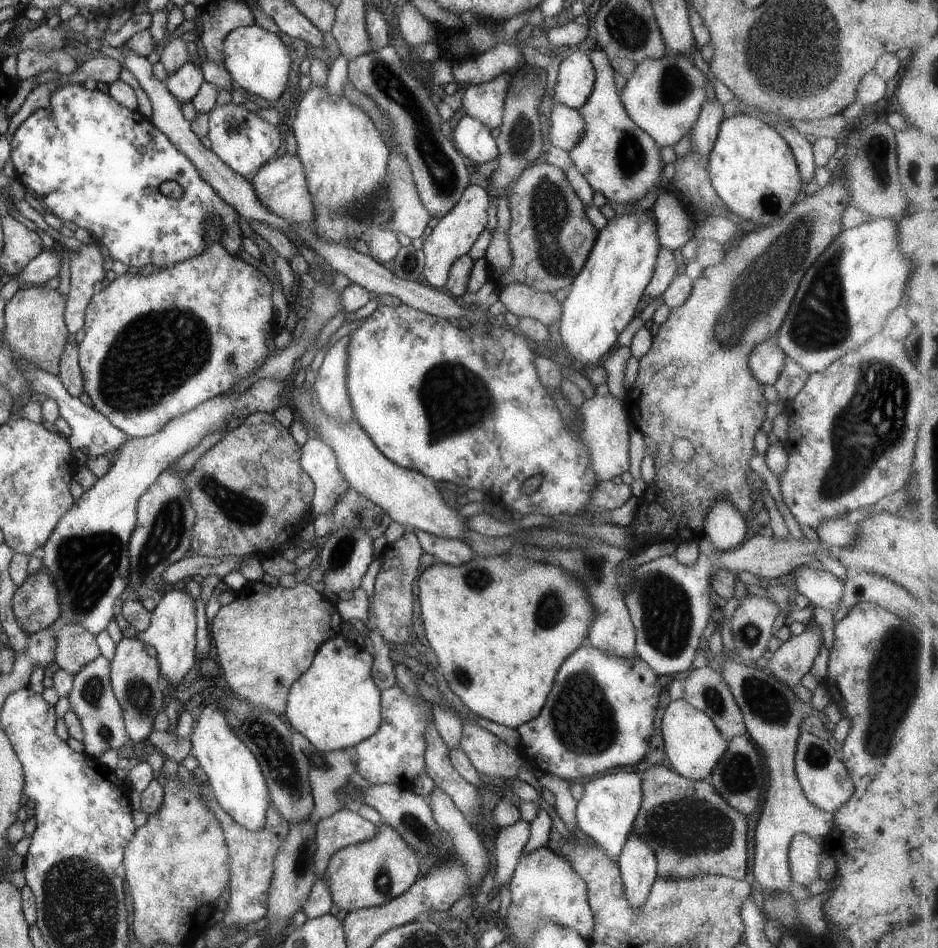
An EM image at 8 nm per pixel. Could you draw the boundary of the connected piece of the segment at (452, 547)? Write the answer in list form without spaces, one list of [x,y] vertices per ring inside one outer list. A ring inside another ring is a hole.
[[[415,530],[414,534],[422,546],[423,553],[432,554],[437,562],[450,566],[462,566],[472,558],[476,558],[477,553],[464,541],[438,538],[422,530]]]

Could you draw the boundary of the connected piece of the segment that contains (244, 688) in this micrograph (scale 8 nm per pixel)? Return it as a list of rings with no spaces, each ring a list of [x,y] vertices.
[[[267,579],[247,581],[229,604],[221,606],[210,624],[222,684],[232,688],[240,698],[248,700],[253,706],[284,715],[292,684],[310,668],[318,648],[326,640],[342,633],[343,622],[336,603],[324,594],[318,594],[310,584],[301,580],[294,588],[284,588]]]

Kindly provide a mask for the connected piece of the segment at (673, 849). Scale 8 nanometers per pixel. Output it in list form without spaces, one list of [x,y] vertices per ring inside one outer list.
[[[666,766],[643,767],[640,778],[643,800],[632,829],[638,832],[642,842],[646,842],[654,850],[658,860],[657,878],[694,878],[700,874],[714,874],[744,880],[748,870],[749,844],[746,814],[732,808],[708,782],[687,780]]]

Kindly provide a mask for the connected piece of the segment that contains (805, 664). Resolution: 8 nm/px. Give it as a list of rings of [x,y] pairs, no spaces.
[[[815,622],[815,627],[806,625],[806,630],[799,636],[792,636],[782,644],[778,651],[769,655],[767,670],[771,671],[780,682],[793,689],[802,683],[802,678],[811,670],[815,658],[824,645],[824,635]]]

